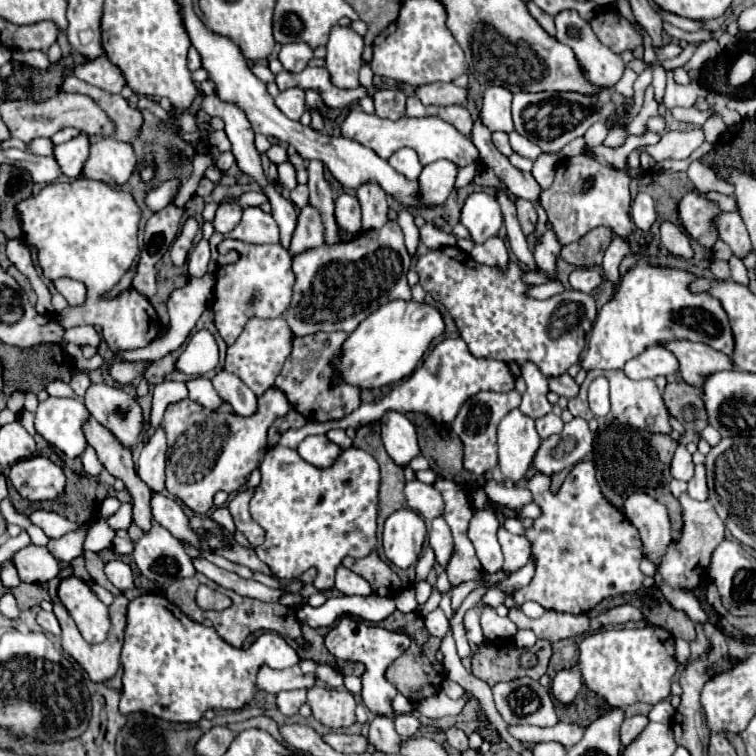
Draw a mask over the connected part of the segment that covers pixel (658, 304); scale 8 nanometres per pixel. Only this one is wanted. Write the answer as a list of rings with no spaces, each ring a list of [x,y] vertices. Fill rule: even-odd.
[[[635,265],[621,279],[617,295],[603,305],[591,329],[587,351],[581,367],[591,369],[623,369],[623,365],[637,357],[651,345],[661,345],[671,339],[689,339],[707,343],[713,349],[731,355],[733,335],[727,313],[719,299],[701,291],[693,293],[691,283],[695,273],[671,265]]]

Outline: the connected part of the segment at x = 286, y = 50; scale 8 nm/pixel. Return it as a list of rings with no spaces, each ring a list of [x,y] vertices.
[[[303,41],[283,45],[279,53],[279,61],[283,63],[283,69],[293,71],[293,73],[299,73],[301,69],[305,69],[309,59],[313,59],[313,47]]]

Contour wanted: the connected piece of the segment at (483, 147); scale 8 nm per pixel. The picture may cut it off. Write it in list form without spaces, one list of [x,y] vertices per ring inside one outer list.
[[[481,115],[477,117],[477,121],[473,125],[471,139],[473,139],[473,143],[477,145],[477,149],[481,153],[481,161],[485,161],[485,165],[495,171],[495,175],[505,183],[505,187],[513,195],[523,197],[523,199],[527,199],[531,203],[537,203],[539,201],[539,195],[541,195],[539,183],[533,179],[531,173],[523,173],[523,171],[515,169],[507,161],[507,157],[497,151],[497,147],[491,141],[491,131],[483,125]]]

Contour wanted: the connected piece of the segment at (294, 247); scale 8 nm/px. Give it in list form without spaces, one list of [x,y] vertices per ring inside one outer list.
[[[311,205],[303,207],[299,213],[299,221],[297,221],[297,229],[293,233],[293,241],[289,247],[289,255],[301,255],[309,249],[321,247],[323,245],[323,233],[321,233],[321,217],[317,213],[317,209],[313,209]]]

